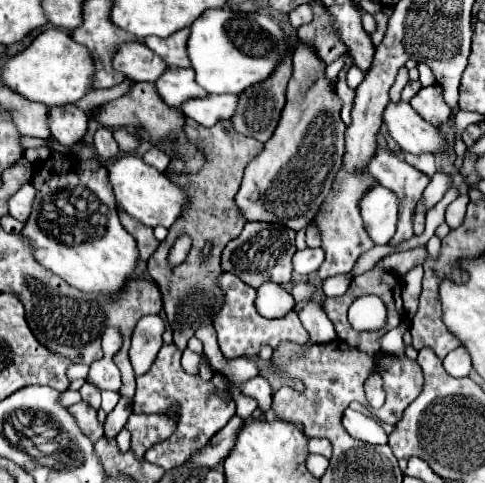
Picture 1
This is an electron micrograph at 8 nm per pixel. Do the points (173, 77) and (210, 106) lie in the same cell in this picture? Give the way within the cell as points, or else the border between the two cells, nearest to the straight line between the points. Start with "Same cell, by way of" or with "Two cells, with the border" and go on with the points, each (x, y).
Two cells, with the border (177, 108), (178, 106), (181, 106), (183, 103), (185, 103), (185, 101), (189, 101), (189, 99), (205, 98), (208, 97), (210, 94)

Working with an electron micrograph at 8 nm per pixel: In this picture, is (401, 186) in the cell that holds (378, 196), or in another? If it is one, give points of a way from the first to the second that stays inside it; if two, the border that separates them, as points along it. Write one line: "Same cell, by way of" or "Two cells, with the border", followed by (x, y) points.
Two cells, with the border (375, 181), (380, 182), (383, 187), (391, 189), (398, 197), (397, 230), (388, 242), (388, 246)

